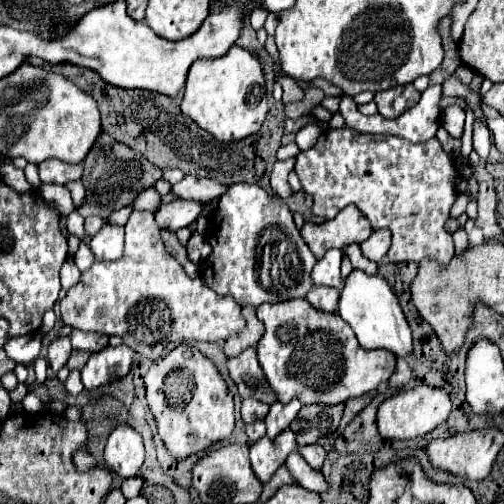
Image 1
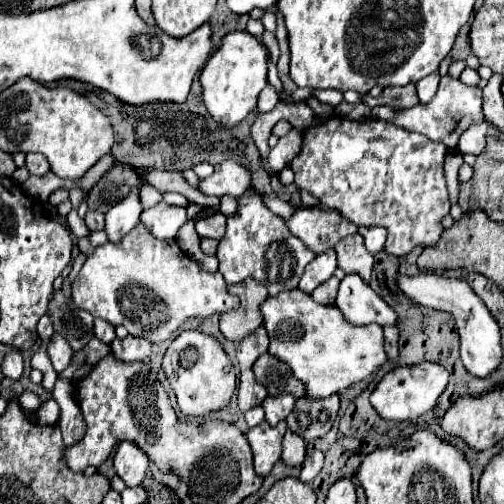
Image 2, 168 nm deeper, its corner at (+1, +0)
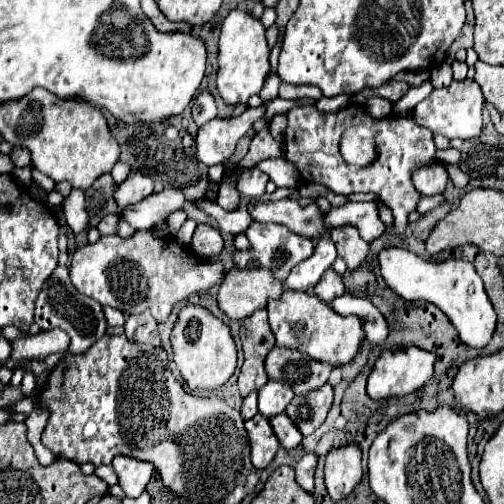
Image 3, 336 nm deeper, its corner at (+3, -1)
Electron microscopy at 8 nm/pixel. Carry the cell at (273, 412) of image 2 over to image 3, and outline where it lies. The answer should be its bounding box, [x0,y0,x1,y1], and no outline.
[259,381,293,419]

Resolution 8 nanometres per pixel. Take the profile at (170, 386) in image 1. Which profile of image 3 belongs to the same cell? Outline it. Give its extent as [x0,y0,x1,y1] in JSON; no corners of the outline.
[171,305,237,393]

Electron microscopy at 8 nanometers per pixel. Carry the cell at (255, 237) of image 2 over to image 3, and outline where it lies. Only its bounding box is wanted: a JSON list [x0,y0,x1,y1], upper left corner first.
[231,221,313,283]

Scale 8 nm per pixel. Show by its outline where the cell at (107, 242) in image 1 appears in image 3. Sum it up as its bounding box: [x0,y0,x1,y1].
[115,171,153,217]

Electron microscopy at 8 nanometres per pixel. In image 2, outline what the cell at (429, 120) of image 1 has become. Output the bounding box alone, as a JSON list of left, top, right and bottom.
[371,74,483,148]

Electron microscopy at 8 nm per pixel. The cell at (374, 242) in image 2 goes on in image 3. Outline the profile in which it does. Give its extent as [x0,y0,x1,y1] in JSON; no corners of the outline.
[325,201,385,243]

